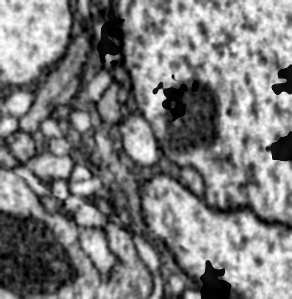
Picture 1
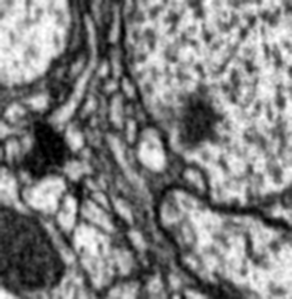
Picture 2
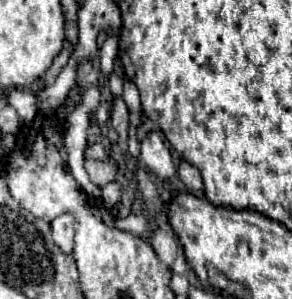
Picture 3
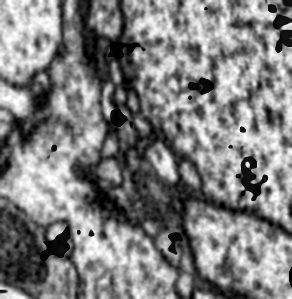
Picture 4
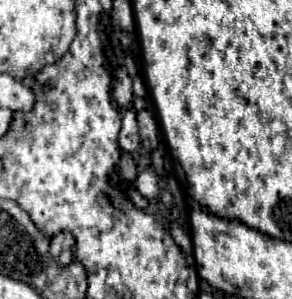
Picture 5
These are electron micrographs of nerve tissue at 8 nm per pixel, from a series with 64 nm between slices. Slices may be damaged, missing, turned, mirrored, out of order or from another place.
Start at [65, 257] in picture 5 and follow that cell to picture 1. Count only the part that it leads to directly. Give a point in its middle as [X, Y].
[60, 188]

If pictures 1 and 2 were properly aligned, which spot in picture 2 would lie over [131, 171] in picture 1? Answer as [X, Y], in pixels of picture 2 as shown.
[137, 174]

